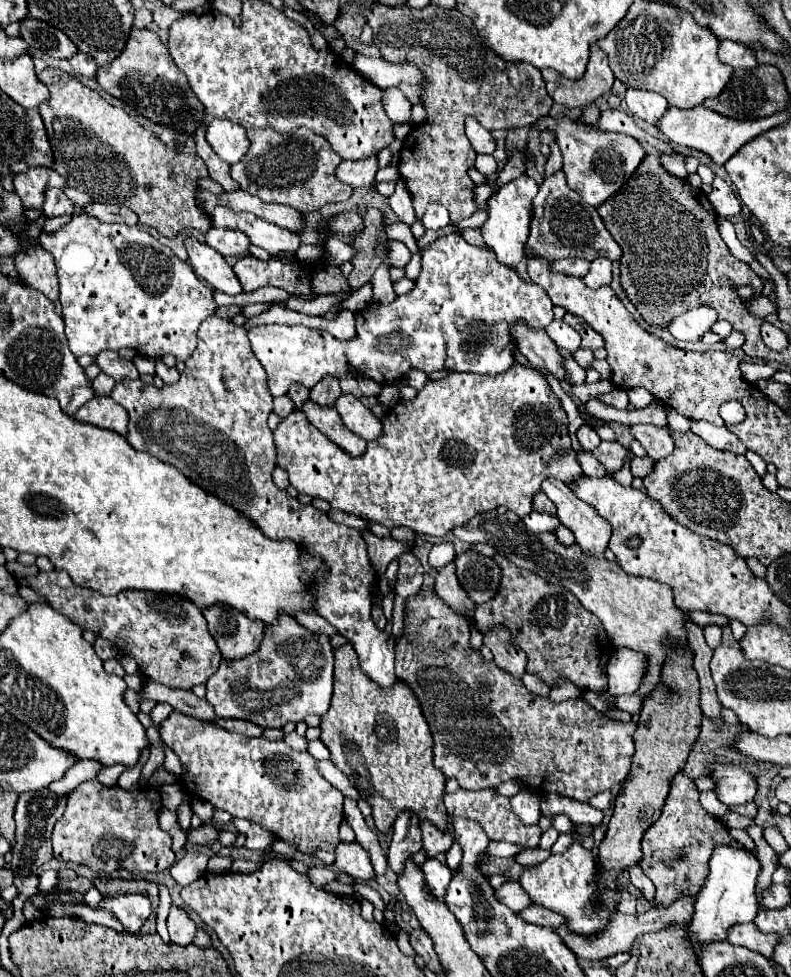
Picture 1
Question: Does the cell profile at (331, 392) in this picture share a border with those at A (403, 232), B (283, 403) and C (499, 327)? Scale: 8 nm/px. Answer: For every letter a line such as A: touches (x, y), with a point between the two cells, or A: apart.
A: apart
B: apart
C: touches (322, 378)

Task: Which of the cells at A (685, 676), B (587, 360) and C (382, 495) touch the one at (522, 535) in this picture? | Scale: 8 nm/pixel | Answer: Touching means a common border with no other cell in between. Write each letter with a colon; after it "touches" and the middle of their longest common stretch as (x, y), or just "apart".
A: touches (663, 679)
B: apart
C: touches (471, 518)

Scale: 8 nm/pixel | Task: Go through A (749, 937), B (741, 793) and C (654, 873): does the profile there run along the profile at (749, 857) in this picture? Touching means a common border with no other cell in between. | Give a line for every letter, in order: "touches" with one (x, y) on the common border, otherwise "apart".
A: touches (735, 924)
B: apart
C: touches (709, 866)

